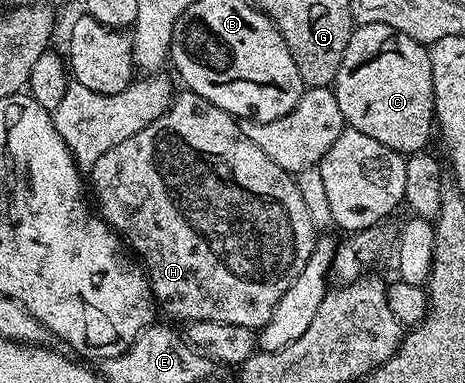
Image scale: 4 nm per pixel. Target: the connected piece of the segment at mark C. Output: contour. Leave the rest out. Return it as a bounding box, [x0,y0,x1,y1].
[331,23,435,157]

